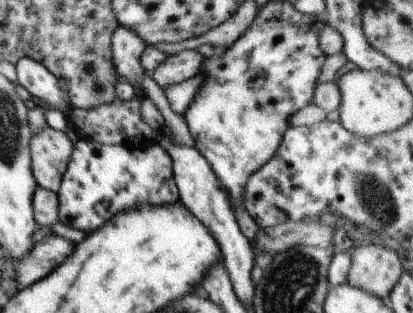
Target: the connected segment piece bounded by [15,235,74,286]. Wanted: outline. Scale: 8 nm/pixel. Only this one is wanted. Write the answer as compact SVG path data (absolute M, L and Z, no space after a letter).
M47 236L33 246L32 252L16 260L16 282L22 286L36 284L40 278L48 276L54 268L58 268L72 254L72 250L74 246L66 238Z

